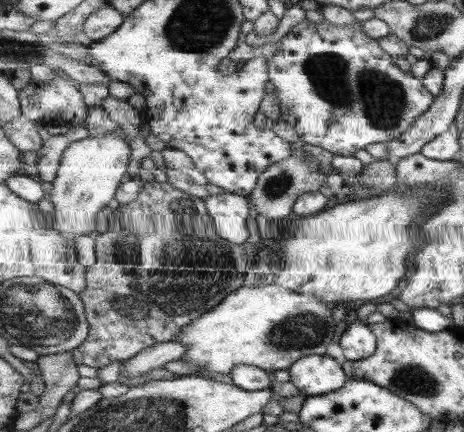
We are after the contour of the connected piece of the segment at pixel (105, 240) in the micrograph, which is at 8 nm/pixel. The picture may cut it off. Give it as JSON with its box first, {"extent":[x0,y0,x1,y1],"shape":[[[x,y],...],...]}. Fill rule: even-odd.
{"extent":[72,182,248,369],"shape":[[[147,182],[144,190],[138,198],[127,205],[120,205],[113,214],[114,220],[120,222],[122,214],[128,214],[128,224],[126,218],[122,222],[124,230],[136,234],[140,238],[142,230],[152,230],[152,226],[164,226],[168,236],[160,238],[186,238],[186,240],[152,240],[152,250],[154,258],[156,254],[162,254],[162,264],[156,264],[154,268],[136,268],[136,270],[122,270],[122,268],[102,268],[102,254],[114,254],[117,241],[117,234],[114,231],[106,231],[95,237],[96,240],[96,265],[86,267],[86,290],[80,294],[85,304],[85,311],[89,319],[88,338],[78,348],[72,350],[76,364],[85,364],[92,368],[100,369],[110,366],[112,362],[122,363],[130,360],[136,354],[141,353],[149,346],[157,345],[162,342],[170,342],[179,336],[182,327],[189,325],[190,322],[200,318],[203,314],[209,313],[215,306],[233,292],[244,286],[246,268],[248,268],[248,258],[242,248],[232,248],[228,240],[224,240],[216,234],[216,225],[208,211],[205,200],[196,195],[182,192],[169,182]]]}

